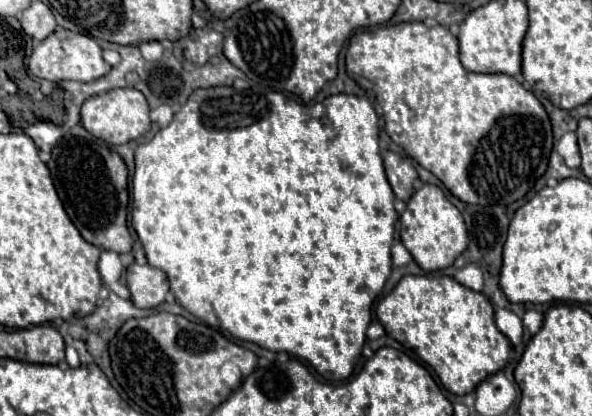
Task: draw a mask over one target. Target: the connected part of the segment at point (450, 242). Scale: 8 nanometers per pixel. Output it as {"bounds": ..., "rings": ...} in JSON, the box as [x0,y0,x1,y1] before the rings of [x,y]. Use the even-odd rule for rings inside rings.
{"bounds":[399,183,467,273],"rings":[[[427,183],[407,201],[407,209],[401,215],[399,237],[405,249],[413,255],[415,263],[427,273],[447,269],[467,249],[467,229],[459,209],[443,195],[437,185]]]}

